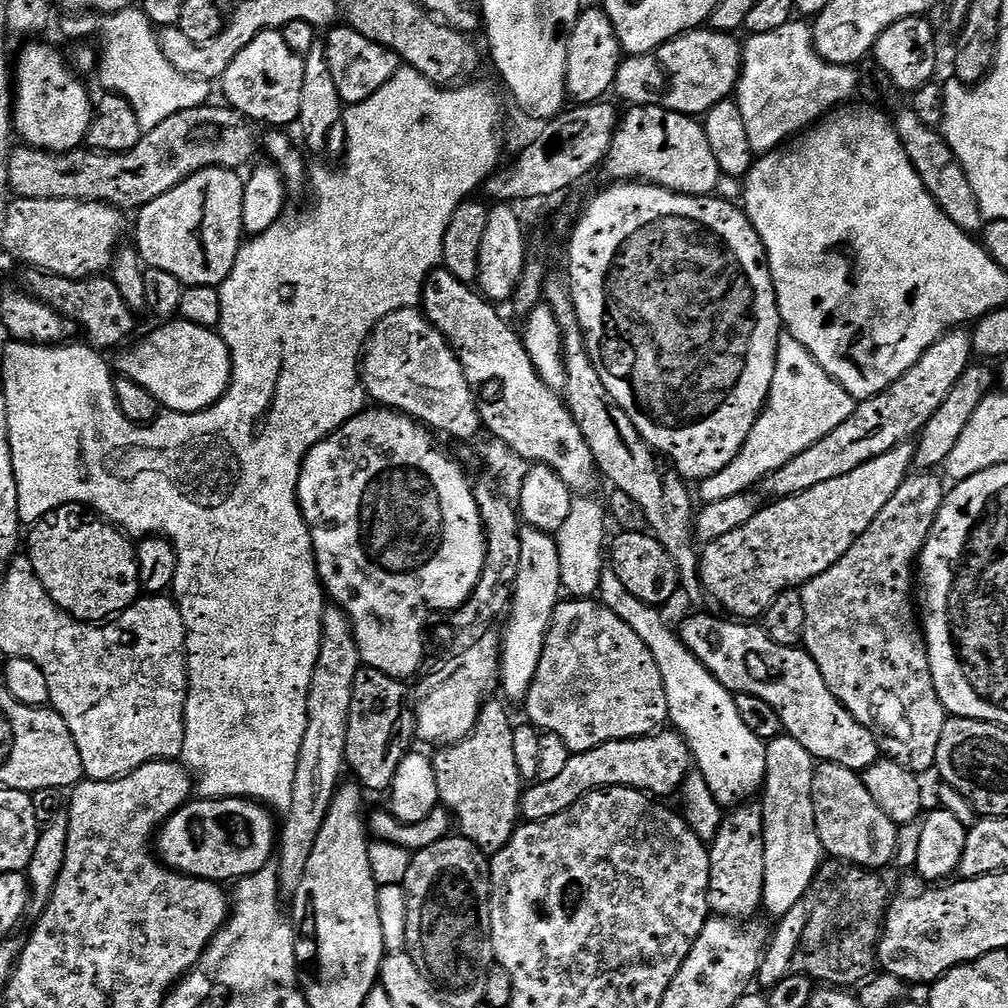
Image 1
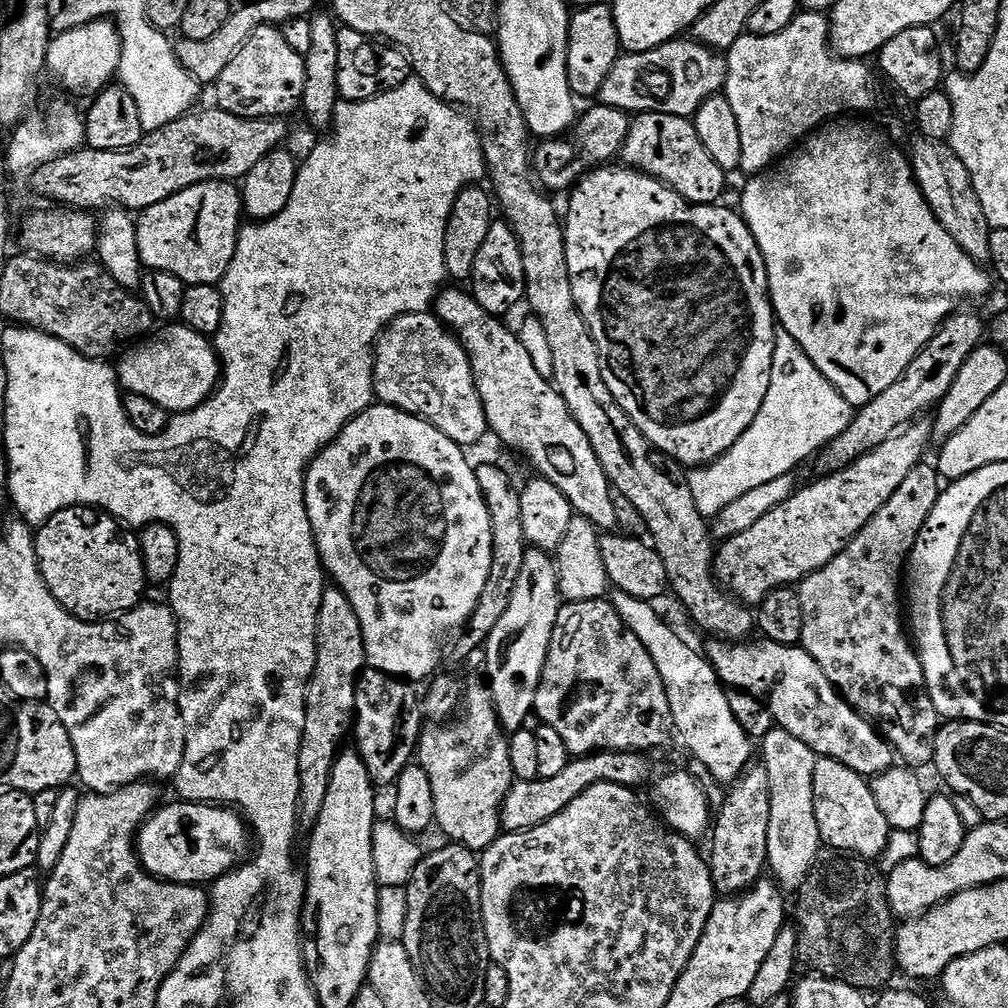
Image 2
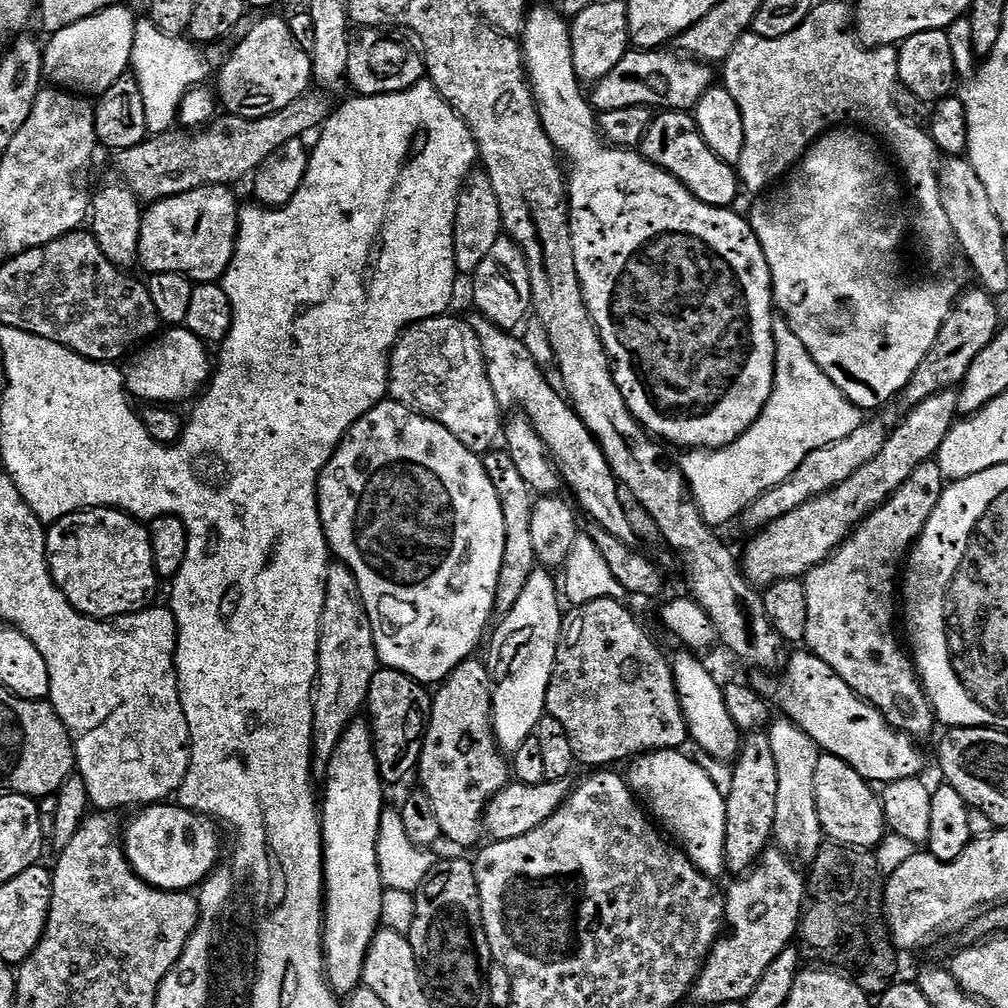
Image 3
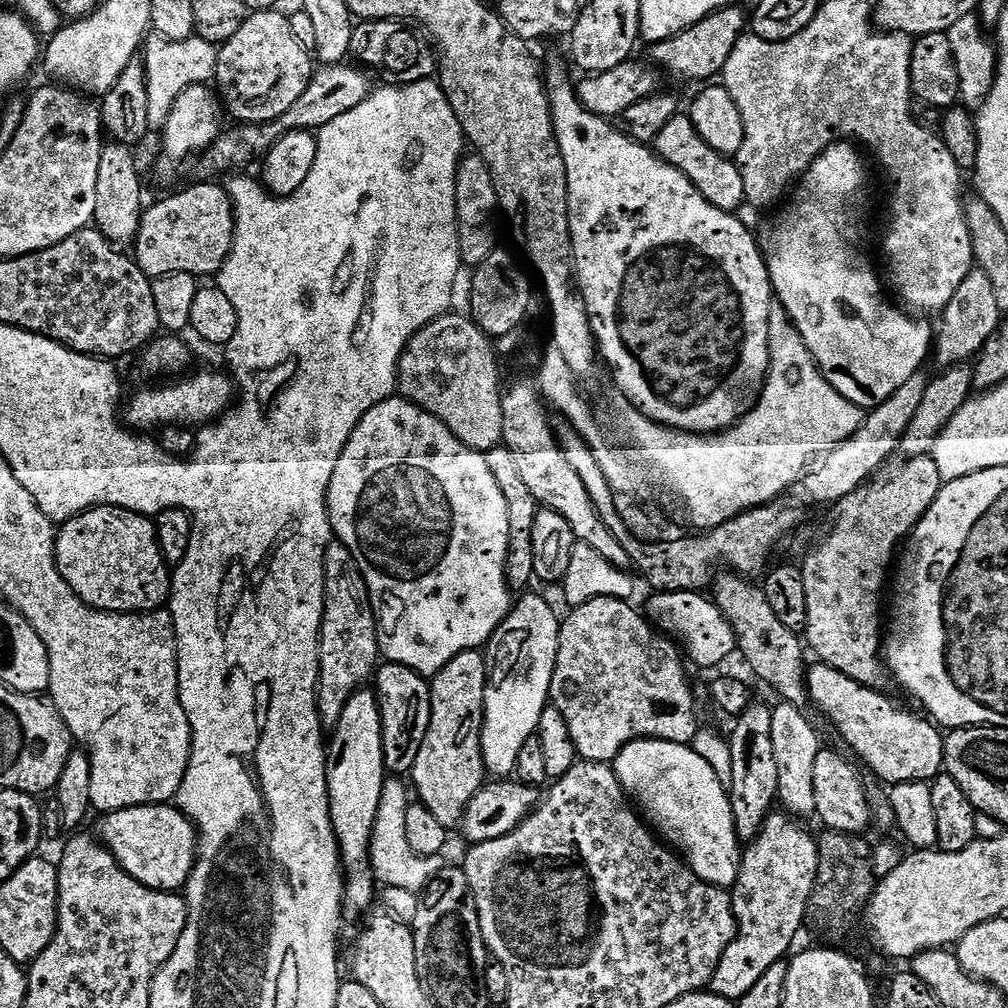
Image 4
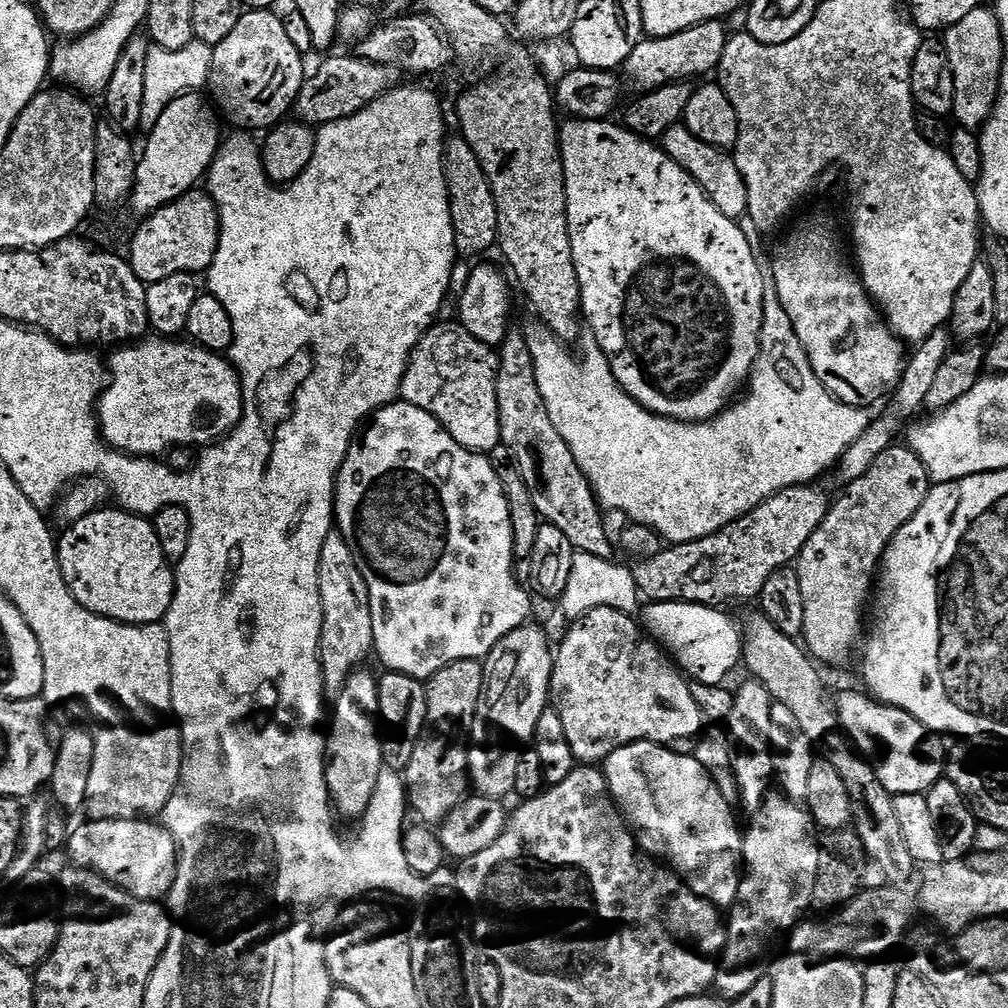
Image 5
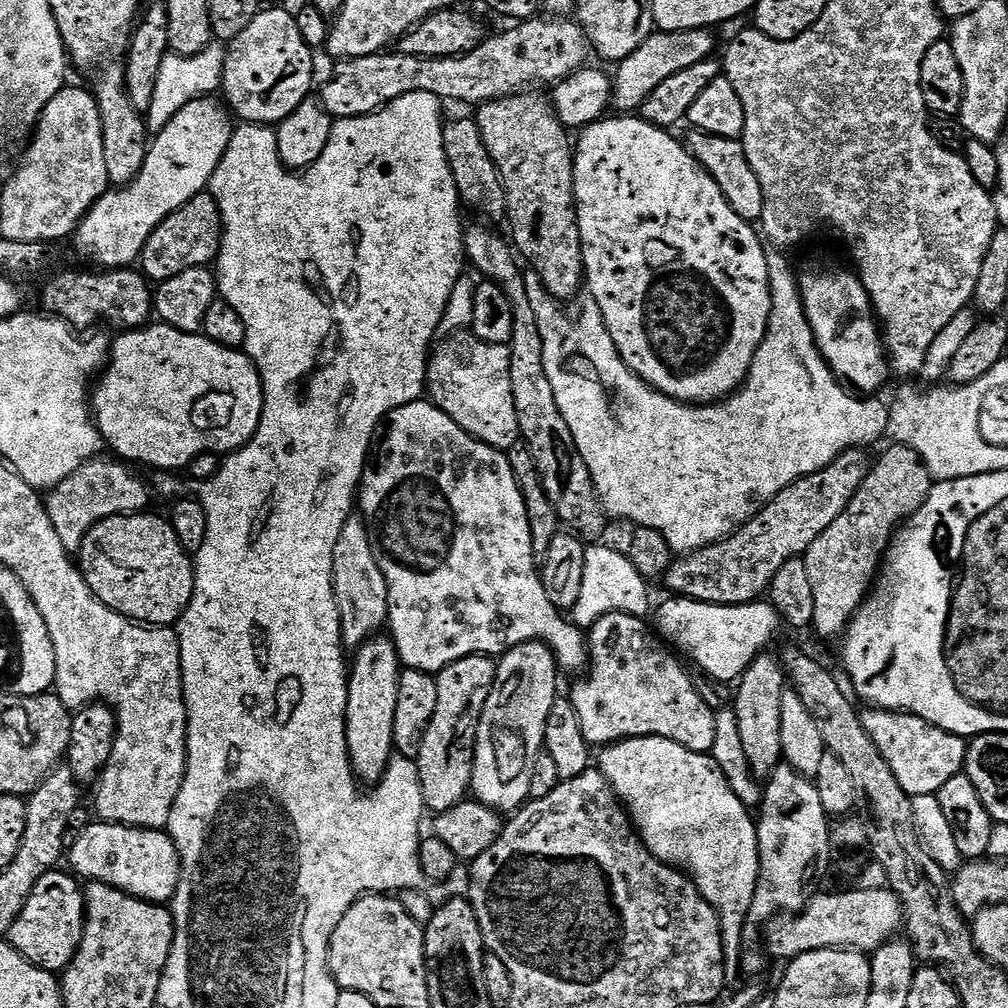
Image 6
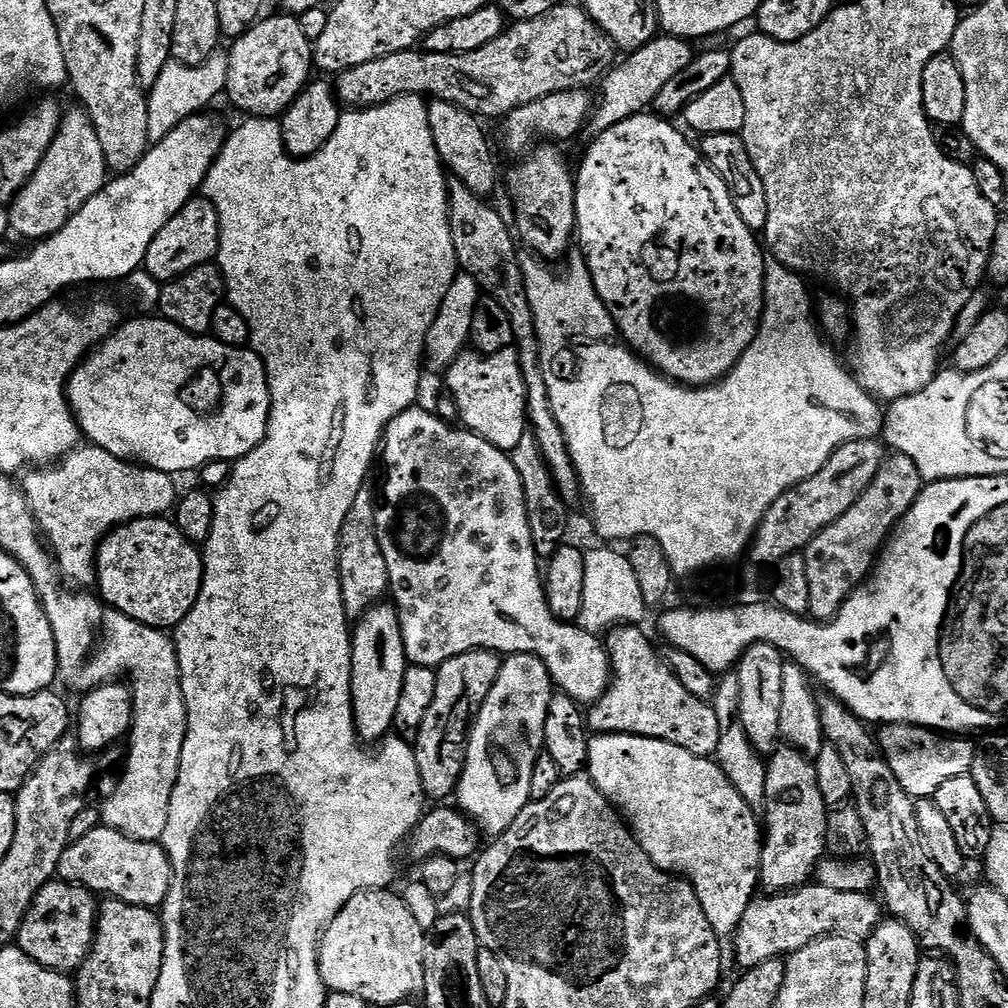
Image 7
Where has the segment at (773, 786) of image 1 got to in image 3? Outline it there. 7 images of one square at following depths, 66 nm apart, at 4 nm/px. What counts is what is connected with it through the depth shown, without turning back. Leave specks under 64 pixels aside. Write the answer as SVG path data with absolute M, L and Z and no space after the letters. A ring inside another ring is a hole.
M787 718L773 719L767 729L774 763L778 766L778 810L774 810L775 843L793 857L810 862L820 852L826 837L818 822L818 802L814 798L814 770L822 754L816 743Z

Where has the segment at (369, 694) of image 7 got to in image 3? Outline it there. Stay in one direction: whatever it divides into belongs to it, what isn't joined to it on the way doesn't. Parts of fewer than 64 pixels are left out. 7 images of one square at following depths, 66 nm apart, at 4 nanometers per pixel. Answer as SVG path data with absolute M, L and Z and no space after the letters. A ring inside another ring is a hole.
M363 719L353 720L342 738L338 738L338 746L334 746L334 754L328 763L328 774L323 777L322 784L324 792L322 788L320 833L324 839L324 975L328 978L329 988L337 997L343 998L361 987L368 947L372 945L380 924L382 894L385 890L376 847L380 837L380 819L386 810L386 785L380 779L371 729Z

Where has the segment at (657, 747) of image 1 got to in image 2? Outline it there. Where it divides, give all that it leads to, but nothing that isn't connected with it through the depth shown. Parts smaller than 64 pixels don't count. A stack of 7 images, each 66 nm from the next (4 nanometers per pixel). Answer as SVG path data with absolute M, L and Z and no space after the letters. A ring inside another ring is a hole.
M593 752L590 756L569 759L566 770L562 770L562 774L557 774L555 778L516 780L500 811L501 829L504 832L530 830L554 818L554 814L570 806L574 798L578 798L595 784L621 784L624 788L639 789L639 784L647 785L653 779L652 764L648 758L639 752Z

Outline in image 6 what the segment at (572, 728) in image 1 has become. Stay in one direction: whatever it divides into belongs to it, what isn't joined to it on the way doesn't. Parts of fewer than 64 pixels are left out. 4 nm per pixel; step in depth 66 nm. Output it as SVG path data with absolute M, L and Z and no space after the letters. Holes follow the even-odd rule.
M611 612L598 618L598 622L587 629L588 677L573 686L572 700L570 699L570 707L578 714L586 742L589 746L607 746L619 744L621 740L631 740L633 736L657 736L678 742L691 752L711 753L716 733L716 712L709 704L702 702L698 690L692 684L690 672L661 643L657 633L649 625L648 629L644 623L639 616Z

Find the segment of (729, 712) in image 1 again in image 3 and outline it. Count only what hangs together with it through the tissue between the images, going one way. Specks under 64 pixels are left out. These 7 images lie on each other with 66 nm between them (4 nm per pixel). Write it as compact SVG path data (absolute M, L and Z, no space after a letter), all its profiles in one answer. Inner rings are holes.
M680 650L680 653L676 657L673 655L670 660L684 721L691 743L696 748L706 750L719 760L730 762L740 751L742 734L728 714L721 681L716 681L711 670L700 660L703 659L691 650Z

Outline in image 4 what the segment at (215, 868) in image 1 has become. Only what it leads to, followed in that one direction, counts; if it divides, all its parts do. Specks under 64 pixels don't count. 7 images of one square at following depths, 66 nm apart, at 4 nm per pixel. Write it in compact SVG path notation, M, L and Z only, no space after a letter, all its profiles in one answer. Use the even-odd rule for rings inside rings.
M171 803L147 804L107 813L100 824L99 839L114 859L142 886L156 892L176 892L188 883L196 864L196 825Z

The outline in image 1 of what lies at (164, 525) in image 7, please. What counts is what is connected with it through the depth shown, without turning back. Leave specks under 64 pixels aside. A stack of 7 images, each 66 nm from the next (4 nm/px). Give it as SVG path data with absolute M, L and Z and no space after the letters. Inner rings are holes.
M67 504L55 508L37 524L31 525L29 532L32 533L26 536L26 558L31 562L34 574L42 582L46 594L50 594L54 603L69 616L85 622L104 622L125 612L141 595L133 541L128 541L131 539L121 529L109 524L85 505Z

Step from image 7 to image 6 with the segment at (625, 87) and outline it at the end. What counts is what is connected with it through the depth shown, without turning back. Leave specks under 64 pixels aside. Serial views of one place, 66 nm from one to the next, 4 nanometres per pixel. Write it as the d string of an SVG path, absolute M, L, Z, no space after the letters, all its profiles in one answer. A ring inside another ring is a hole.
M695 28L694 30L682 30L681 32L653 31L652 35L634 50L625 60L615 65L614 79L612 81L612 103L611 107L620 114L635 113L666 82L666 78L674 78L674 74L689 69L703 60L713 59L716 48L716 40L713 33L706 28Z

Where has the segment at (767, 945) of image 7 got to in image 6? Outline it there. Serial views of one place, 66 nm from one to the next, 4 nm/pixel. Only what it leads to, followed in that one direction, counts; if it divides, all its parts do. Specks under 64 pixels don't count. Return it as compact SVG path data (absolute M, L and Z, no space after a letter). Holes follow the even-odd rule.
M859 886L853 887L853 892L824 892L813 895L807 906L802 911L792 914L781 914L775 920L767 921L766 928L768 933L765 934L764 940L768 943L766 952L773 961L781 960L787 962L796 956L801 956L814 950L823 948L842 948L853 952L863 952L871 954L883 944L897 935L896 932L902 928L902 909L900 900L891 888L885 886L878 890L870 890Z

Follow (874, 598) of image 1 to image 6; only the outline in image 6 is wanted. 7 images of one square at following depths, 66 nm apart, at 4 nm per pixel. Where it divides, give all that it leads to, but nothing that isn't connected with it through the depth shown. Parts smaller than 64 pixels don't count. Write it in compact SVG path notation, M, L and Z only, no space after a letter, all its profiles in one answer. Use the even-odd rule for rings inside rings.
M893 443L880 457L875 457L862 486L852 501L814 538L802 559L814 594L814 618L811 627L820 636L836 636L847 629L881 571L882 561L902 522L924 505L934 477L920 455L907 444Z

